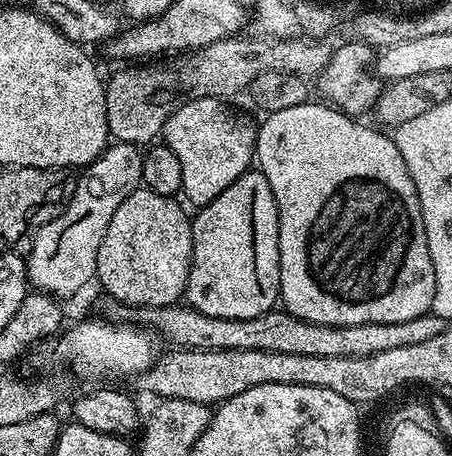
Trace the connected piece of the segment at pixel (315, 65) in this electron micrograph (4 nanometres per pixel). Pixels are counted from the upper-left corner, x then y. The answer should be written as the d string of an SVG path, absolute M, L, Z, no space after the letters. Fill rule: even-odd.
M264 33L262 35L263 35L262 37L250 37L250 38L244 37L245 35L229 36L222 40L216 40L216 42L208 44L199 49L195 49L187 53L182 53L179 54L177 57L171 58L174 60L171 61L170 66L164 65L160 67L158 65L152 65L156 63L147 64L150 65L148 67L142 67L146 65L130 65L127 66L130 68L122 69L116 72L110 79L107 78L104 90L104 102L106 103L107 125L111 138L113 140L116 140L117 142L120 142L121 144L134 144L138 147L151 144L154 140L157 140L159 138L159 135L163 132L164 125L166 124L166 122L168 122L168 119L170 115L173 113L173 111L176 110L178 105L183 104L185 101L193 101L196 98L214 98L214 97L219 97L221 99L230 99L232 98L231 97L232 95L240 92L241 90L243 92L246 88L249 88L251 81L253 81L253 79L255 79L262 72L280 72L280 73L296 74L303 77L311 77L310 75L312 75L312 77L314 77L317 76L321 72L321 70L324 69L326 63L329 61L332 54L331 47L329 48L324 43L318 43L310 39L300 39L296 36L281 38L269 33Z

